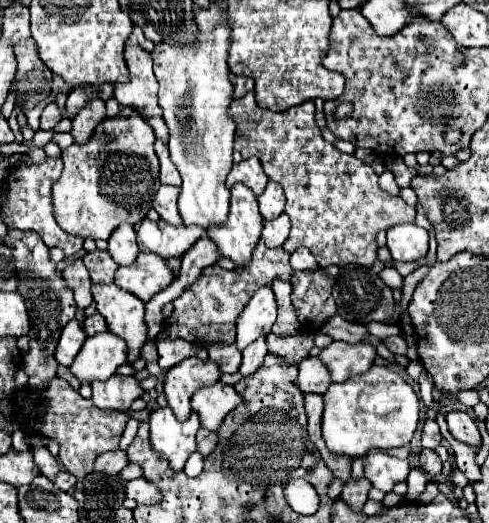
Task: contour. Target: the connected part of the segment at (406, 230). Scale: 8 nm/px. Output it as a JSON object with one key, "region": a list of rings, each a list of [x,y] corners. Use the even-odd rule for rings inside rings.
{"region":[[[394,225],[388,229],[386,247],[394,261],[418,261],[428,253],[428,231],[414,225]]]}

